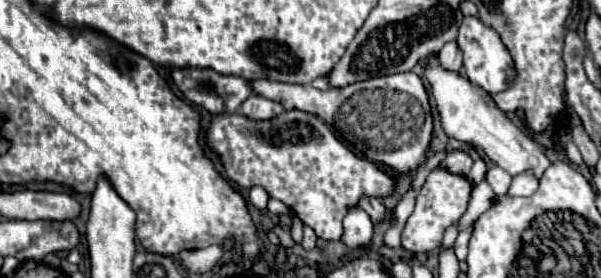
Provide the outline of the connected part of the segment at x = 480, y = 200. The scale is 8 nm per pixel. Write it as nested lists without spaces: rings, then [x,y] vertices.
[[[481,180],[475,188],[473,188],[473,194],[471,194],[471,200],[469,200],[469,208],[467,212],[459,218],[459,232],[463,232],[465,228],[469,228],[469,224],[473,224],[495,200],[495,194],[491,190],[491,186]]]

